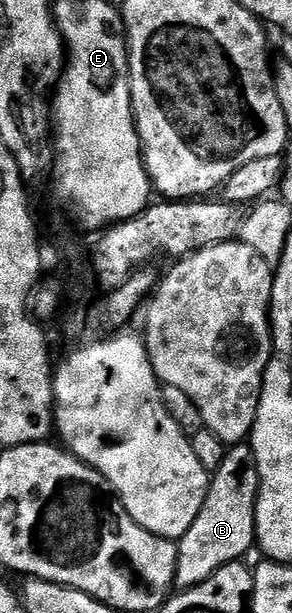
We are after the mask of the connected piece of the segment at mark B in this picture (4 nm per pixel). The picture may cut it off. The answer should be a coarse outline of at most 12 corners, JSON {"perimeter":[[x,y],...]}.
{"perimeter":[[238,443],[177,541],[178,590],[241,561],[261,480]]}

